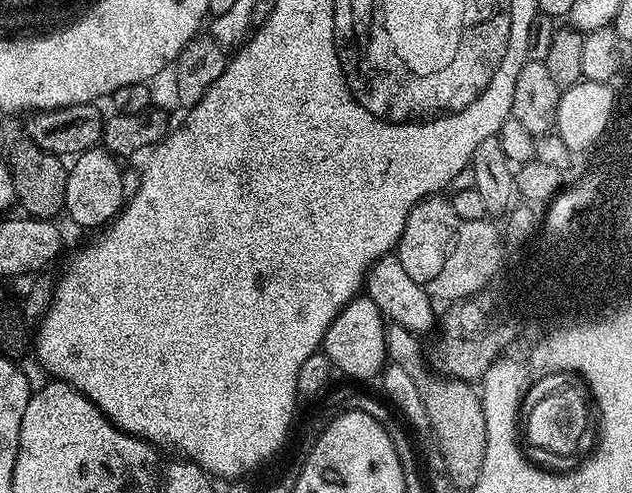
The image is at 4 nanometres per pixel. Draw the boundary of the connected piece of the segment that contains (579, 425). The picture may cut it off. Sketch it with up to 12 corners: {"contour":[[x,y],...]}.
{"contour":[[585,384],[525,414],[524,452],[541,469],[576,469],[596,444]]}

